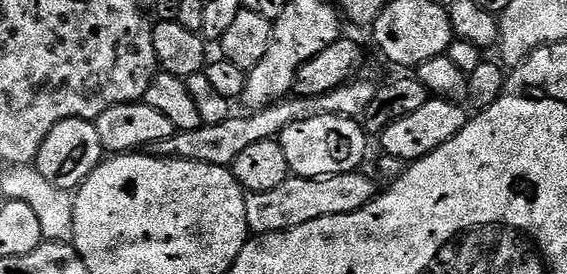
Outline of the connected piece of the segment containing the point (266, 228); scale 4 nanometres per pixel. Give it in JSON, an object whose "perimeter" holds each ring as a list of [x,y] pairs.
{"perimeter":[[[366,171],[341,173],[331,177],[292,175],[287,181],[280,183],[280,187],[272,187],[272,191],[246,193],[244,215],[248,215],[251,234],[283,233],[292,227],[300,227],[300,223],[312,223],[312,219],[360,211],[360,207],[373,201],[379,192],[380,186],[366,174]]]}

